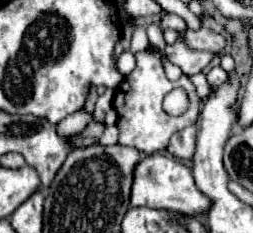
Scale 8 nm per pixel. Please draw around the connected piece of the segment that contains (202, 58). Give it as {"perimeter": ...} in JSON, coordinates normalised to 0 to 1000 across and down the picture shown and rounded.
{"perimeter":[[[715,163],[684,197],[660,197],[652,232],[668,266],[708,283],[739,326],[787,318],[842,249],[842,223],[763,223],[755,206],[731,206],[731,180]]]}

